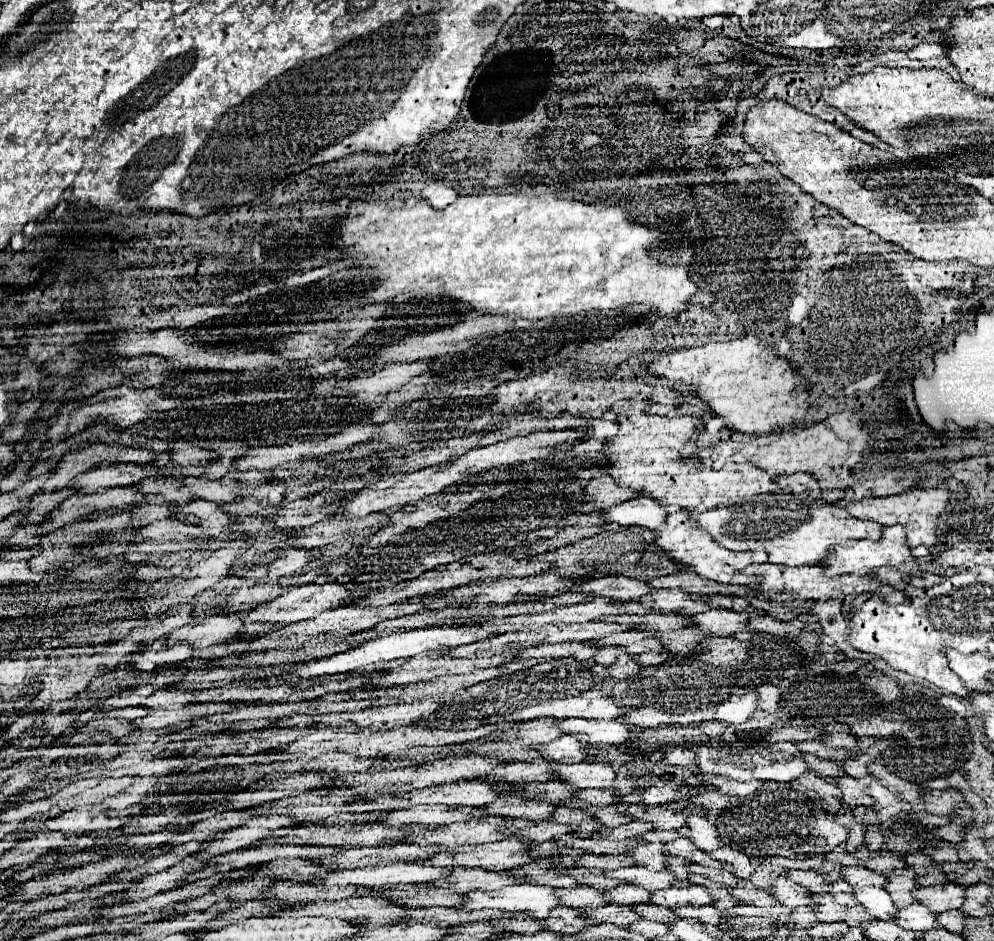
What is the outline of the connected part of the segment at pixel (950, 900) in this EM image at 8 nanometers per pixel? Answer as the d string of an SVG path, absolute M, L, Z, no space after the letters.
M944 883L944 885L930 885L930 887L918 887L914 891L914 897L930 907L934 913L944 913L950 909L960 909L964 903L964 887L958 883Z

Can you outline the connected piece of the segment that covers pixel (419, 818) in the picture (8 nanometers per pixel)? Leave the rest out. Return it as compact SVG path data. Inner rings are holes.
M418 805L412 809L398 809L390 815L382 817L382 823L388 825L406 825L406 823L422 823L422 825L450 825L456 821L470 821L478 817L488 817L482 807L468 805Z

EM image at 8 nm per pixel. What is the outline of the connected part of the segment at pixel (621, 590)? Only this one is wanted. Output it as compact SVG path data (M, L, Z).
M604 575L586 581L580 587L574 587L572 591L582 591L588 593L592 591L598 597L610 597L616 601L634 601L640 599L642 595L648 595L654 587L650 587L648 581L644 579L632 579L626 575Z

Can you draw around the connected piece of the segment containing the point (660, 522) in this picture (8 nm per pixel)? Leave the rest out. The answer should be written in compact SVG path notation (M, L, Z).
M644 495L610 507L604 515L604 523L620 523L620 525L642 525L650 530L662 530L665 526L666 503L658 503L658 499L646 499Z

